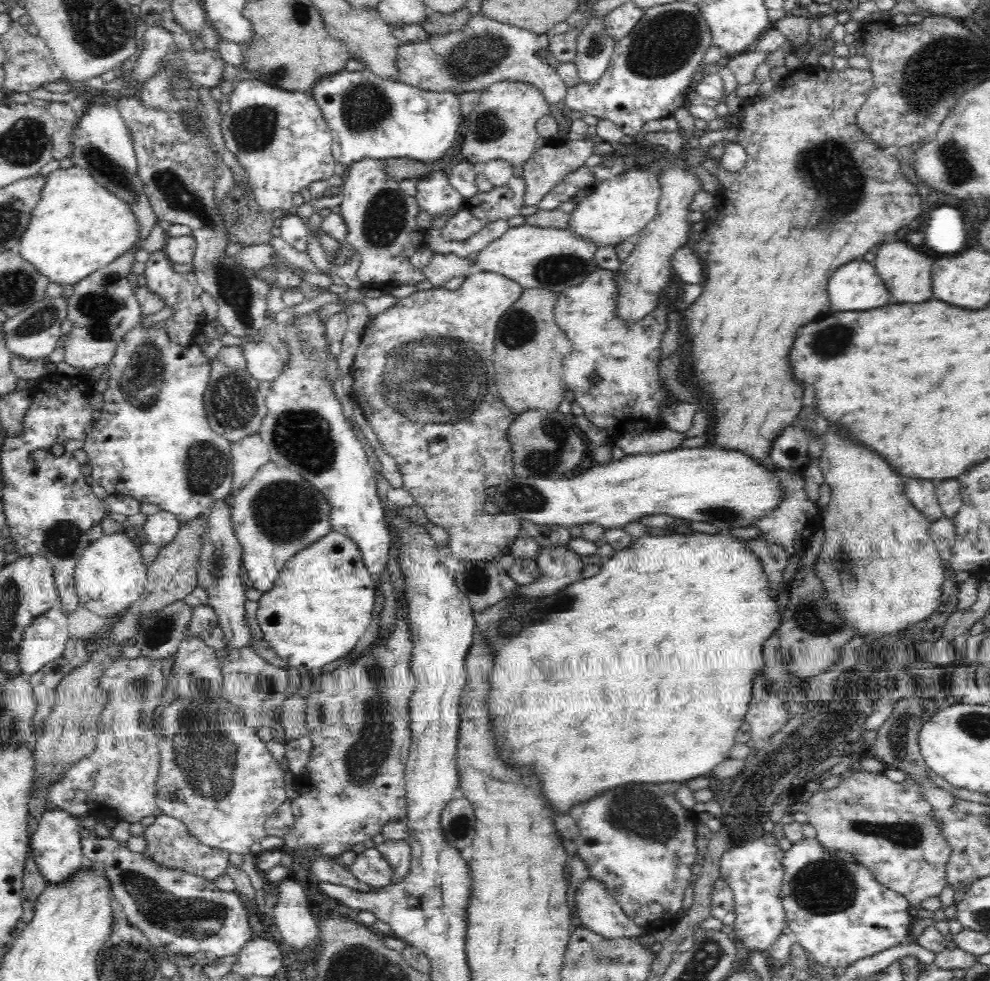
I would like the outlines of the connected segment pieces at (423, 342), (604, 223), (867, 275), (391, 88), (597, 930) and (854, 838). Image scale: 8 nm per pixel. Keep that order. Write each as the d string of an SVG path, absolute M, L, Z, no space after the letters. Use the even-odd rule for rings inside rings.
M471 271L457 290L447 290L444 287L438 287L414 292L409 297L399 299L396 306L390 307L388 310L384 310L384 312L370 319L370 324L368 324L361 342L362 344L358 352L356 352L356 356L354 356L354 363L349 368L349 373L354 379L354 390L352 390L354 400L360 406L364 418L370 422L371 429L381 442L384 451L390 454L394 458L395 464L398 465L402 473L403 487L412 494L414 504L421 507L428 520L448 533L450 551L452 556L459 561L496 561L508 553L509 546L521 536L520 532L522 532L522 523L520 523L519 519L505 517L502 514L490 515L484 512L484 502L488 498L486 489L490 486L499 485L501 482L514 476L513 449L510 441L508 441L508 428L510 428L516 417L503 403L496 389L493 357L500 318L505 314L505 310L508 310L509 306L516 302L522 290L524 288L517 282L499 274ZM474 356L476 358L480 356L478 364L474 362L476 360Z
M642 169L627 171L598 182L592 192L580 199L567 214L567 229L595 248L618 245L639 232L656 216L661 195L659 177Z
M852 260L828 280L830 310L864 311L888 304L888 290L870 262Z
M366 66L360 71L349 72L343 69L340 72L336 72L334 76L330 76L330 78L322 78L322 80L318 80L318 85L312 88L310 94L316 101L318 101L318 105L320 105L320 109L322 109L322 114L324 115L327 126L331 131L331 153L333 154L334 160L338 162L338 164L345 164L348 168L352 166L352 164L364 160L364 158L378 161L383 161L388 158L407 158L407 160L413 160L414 162L423 164L423 166L427 168L427 174L441 172L448 167L446 166L446 154L448 154L448 150L454 146L454 142L458 142L463 130L464 121L460 114L459 95L452 94L451 92L430 92L414 86L408 86L408 84L398 79L380 77L380 75L376 75L374 71L370 71Z
M592 878L576 891L575 905L581 926L610 941L649 933L624 914L622 907L605 891L602 883Z
M860 770L843 778L832 789L820 789L805 805L808 823L816 829L817 840L824 849L837 852L843 850L856 858L859 866L868 869L878 884L903 896L909 905L918 908L930 896L940 896L947 883L947 867L951 862L953 847L945 838L939 820L935 818L931 802L922 792L922 784L910 777L902 782L893 782L884 773L876 770Z

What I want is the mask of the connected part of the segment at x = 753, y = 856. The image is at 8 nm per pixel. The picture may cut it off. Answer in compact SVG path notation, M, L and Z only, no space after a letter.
M771 833L764 834L760 839L754 840L744 846L736 846L722 855L721 878L728 878L732 891L734 891L734 909L736 916L734 920L734 931L732 935L750 950L765 951L779 938L782 927L787 925L785 912L780 896L784 870L781 864L784 852L778 846L778 840Z

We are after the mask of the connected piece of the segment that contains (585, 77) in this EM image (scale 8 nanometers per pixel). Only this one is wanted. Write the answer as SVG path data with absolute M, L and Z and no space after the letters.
M592 18L578 36L576 56L573 63L578 71L580 82L594 88L604 76L615 42L605 36L601 29L602 18Z

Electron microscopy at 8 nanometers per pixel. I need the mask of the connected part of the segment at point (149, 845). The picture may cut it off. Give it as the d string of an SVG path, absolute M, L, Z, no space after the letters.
M161 814L156 817L156 822L148 826L143 833L146 840L146 849L141 852L142 857L150 863L154 863L160 869L170 869L172 871L182 871L200 877L213 883L218 876L227 872L231 862L231 856L228 851L211 848L203 844L200 840L192 837L187 827L178 819Z

